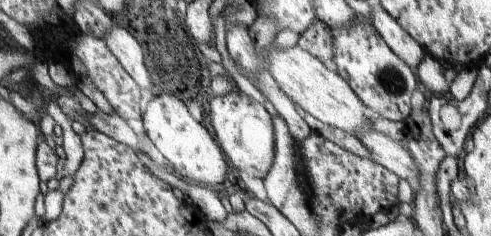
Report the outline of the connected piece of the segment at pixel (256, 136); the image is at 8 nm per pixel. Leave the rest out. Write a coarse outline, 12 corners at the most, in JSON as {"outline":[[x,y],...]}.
{"outline":[[245,93],[210,101],[212,130],[236,170],[264,179],[274,128]]}

